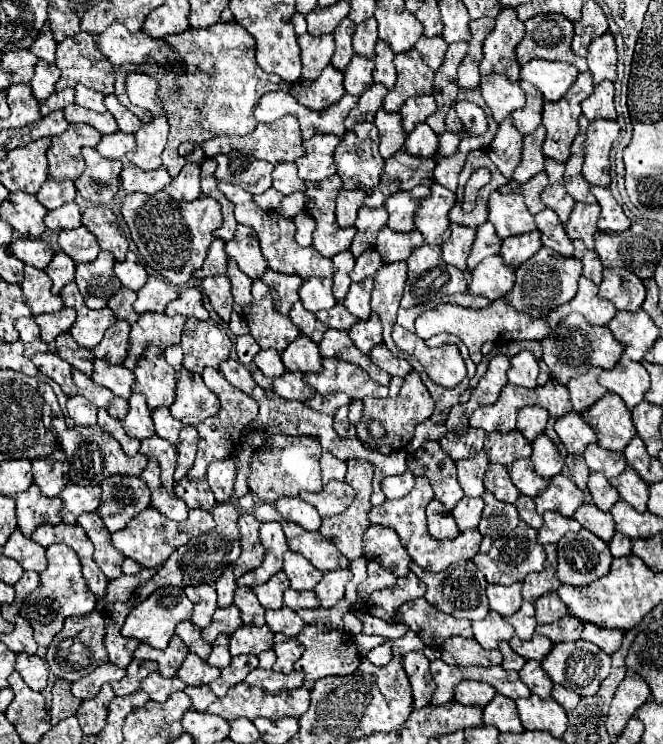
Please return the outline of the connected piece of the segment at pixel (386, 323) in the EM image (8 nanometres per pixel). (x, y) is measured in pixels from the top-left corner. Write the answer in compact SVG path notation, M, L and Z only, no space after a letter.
M390 263L390 265L382 265L380 273L376 273L374 289L372 289L372 311L380 315L384 327L384 345L394 353L396 353L396 345L390 333L396 321L396 311L402 297L404 281L406 281L406 263Z

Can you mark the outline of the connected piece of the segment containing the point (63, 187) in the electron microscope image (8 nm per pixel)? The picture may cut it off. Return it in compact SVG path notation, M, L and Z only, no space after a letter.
M48 179L48 181L44 181L44 185L36 193L36 197L48 211L52 211L52 209L56 209L56 207L60 207L68 201L74 201L76 187L74 187L72 181L52 181L52 179Z

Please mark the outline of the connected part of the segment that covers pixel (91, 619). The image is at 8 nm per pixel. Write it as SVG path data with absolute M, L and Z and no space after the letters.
M92 611L88 615L80 615L80 617L66 617L64 621L64 629L54 637L54 641L48 647L46 653L46 663L50 667L50 673L60 677L60 679L68 679L68 681L78 681L84 675L92 673L96 667L108 663L108 653L104 649L104 617L100 615L100 611Z

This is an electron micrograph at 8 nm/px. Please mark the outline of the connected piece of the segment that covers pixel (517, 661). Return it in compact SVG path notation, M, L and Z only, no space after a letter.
M500 643L498 645L498 649L502 651L502 655L504 655L504 661L502 661L502 669L508 669L508 671L520 671L522 669L522 665L526 663L526 659L524 657L520 657L518 653L512 653L512 649L510 649L510 645L508 643Z

